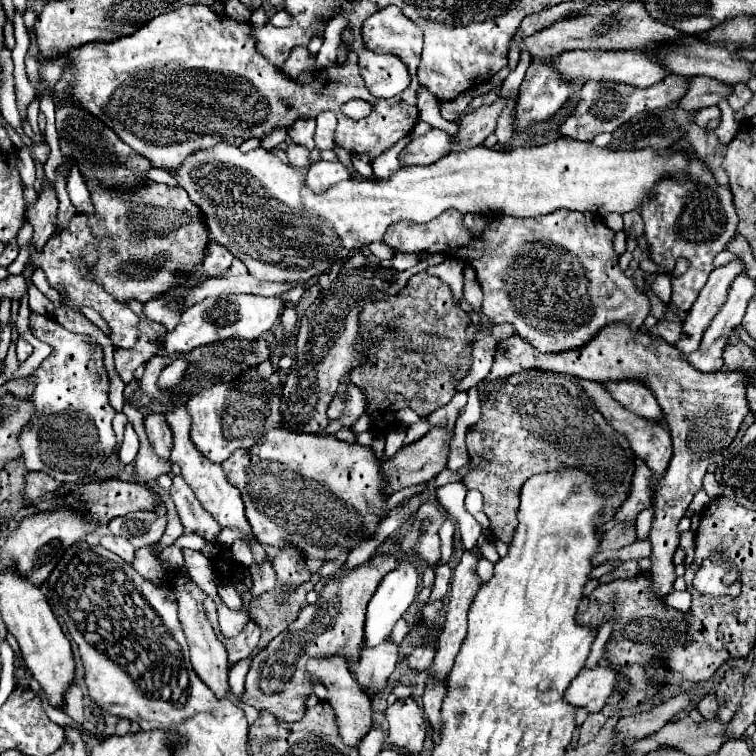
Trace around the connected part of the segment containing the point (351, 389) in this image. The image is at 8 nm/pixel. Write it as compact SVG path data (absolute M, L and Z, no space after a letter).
M348 385L348 387L344 389L344 395L346 395L346 407L344 407L344 413L342 413L340 419L328 423L328 427L322 431L324 435L334 435L338 429L354 425L356 419L366 411L368 401L366 401L366 395L362 393L362 389L358 389L356 385Z

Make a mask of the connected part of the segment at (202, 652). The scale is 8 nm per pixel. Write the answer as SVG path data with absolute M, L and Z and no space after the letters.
M182 569L182 575L172 583L172 589L176 593L176 603L178 603L178 617L182 621L182 627L184 627L184 633L186 633L186 639L188 639L188 645L190 645L190 661L192 661L192 667L194 671L198 673L198 677L214 691L214 695L218 699L228 699L228 693L230 693L230 685L228 685L228 671L230 671L230 665L228 665L228 653L226 653L226 647L218 641L212 625L208 623L206 615L204 615L204 609L200 603L196 603L186 591L184 591L184 581L188 579L186 575L186 569Z

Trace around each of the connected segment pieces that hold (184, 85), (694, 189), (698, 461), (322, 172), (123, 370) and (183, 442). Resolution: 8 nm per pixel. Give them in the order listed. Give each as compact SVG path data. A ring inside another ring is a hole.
M182 5L176 11L170 11L166 15L158 15L156 19L142 25L136 33L118 37L110 43L90 43L82 45L78 51L72 51L56 61L44 61L40 65L40 75L44 81L44 87L52 91L54 83L60 79L64 71L64 59L72 61L74 67L74 85L66 91L68 97L78 101L86 111L96 113L98 119L102 119L122 141L126 141L136 153L148 157L154 167L166 169L176 173L188 155L192 155L198 149L210 149L218 143L228 145L240 145L246 139L258 137L264 139L272 133L272 129L278 127L292 127L298 119L316 119L316 115L324 109L330 109L338 115L338 129L336 129L336 145L358 155L366 155L372 163L380 153L390 149L396 141L406 137L418 122L417 91L420 84L417 80L418 63L420 63L420 51L422 51L422 29L418 29L414 23L410 23L408 17L404 17L396 5L390 5L386 9L380 9L374 13L362 27L362 39L366 47L378 47L380 53L392 53L398 55L412 77L412 83L406 91L402 91L396 97L380 99L374 97L366 87L364 79L358 71L358 55L348 53L348 59L340 65L334 63L314 75L312 81L300 83L292 77L288 77L282 69L274 67L256 47L256 41L252 37L250 23L240 23L224 13L214 13L208 5ZM352 99L362 99L374 105L372 113L360 121L354 121L346 117L340 107Z
M694 155L690 181L682 181L682 185L676 181L662 181L654 201L646 201L640 215L644 219L644 237L656 265L662 265L672 275L676 259L684 257L690 261L690 269L682 277L672 277L672 303L678 309L688 311L708 281L708 273L714 269L712 259L736 235L738 215L734 213L730 191L720 187L704 163Z
M610 323L610 325L602 327L598 331L598 335L592 337L586 345L576 347L576 349L568 349L568 351L560 351L560 353L540 353L520 335L510 335L508 339L498 343L492 371L484 379L484 383L502 381L502 379L508 379L510 375L530 371L530 369L570 373L572 377L582 377L582 379L600 381L600 383L640 381L656 395L662 411L666 413L666 425L670 427L670 435L672 435L672 443L674 443L674 453L672 453L670 465L668 465L666 473L660 477L660 481L656 483L656 513L654 513L654 521L652 521L652 531L648 535L648 539L652 541L652 555L650 557L654 559L654 565L650 569L650 573L654 575L652 589L660 599L664 599L664 595L672 591L672 583L676 579L672 555L678 547L678 537L680 537L678 521L684 517L692 497L702 489L702 479L706 475L708 465L714 463L716 459L722 459L722 451L732 443L732 439L736 437L736 433L740 429L742 419L750 411L750 407L746 405L748 401L746 401L746 391L744 391L746 389L746 375L726 373L726 371L718 371L718 373L710 373L710 375L698 373L692 365L686 365L686 359L680 355L680 351L674 345L670 345L664 339L648 333L646 329L634 331L626 323Z
M316 161L310 165L306 173L306 187L310 187L314 193L324 193L334 183L346 181L350 173L342 163L330 163L330 161Z
M130 299L128 305L140 315L140 325L142 325L142 337L138 341L138 345L134 349L116 349L114 351L114 363L116 363L116 371L120 373L124 383L130 383L134 379L134 371L142 365L148 363L150 357L154 355L154 337L162 337L162 329L158 329L158 325L146 325L146 321L142 321L142 305L136 299Z
M186 403L174 405L174 407L166 413L166 421L168 421L168 425L170 425L170 429L172 429L172 435L174 435L174 445L172 445L170 461L180 465L182 475L186 477L186 481L190 481L194 493L198 493L198 499L202 501L202 505L206 507L206 511L212 513L212 517L218 521L218 525L220 525L220 527L238 527L238 529L242 529L244 535L246 535L246 539L250 539L250 543L252 543L256 563L264 563L266 551L264 551L264 547L262 547L256 539L252 539L250 523L248 523L248 519L246 519L244 503L242 503L242 497L240 497L238 489L226 479L226 473L224 473L222 465L208 461L208 459L196 449L196 445L190 441L190 413L188 413L188 409L186 409Z

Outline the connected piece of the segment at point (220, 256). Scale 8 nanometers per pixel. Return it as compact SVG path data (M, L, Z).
M212 239L206 247L206 255L202 261L202 273L206 273L208 277L220 277L232 265L232 259L234 255L224 245Z

